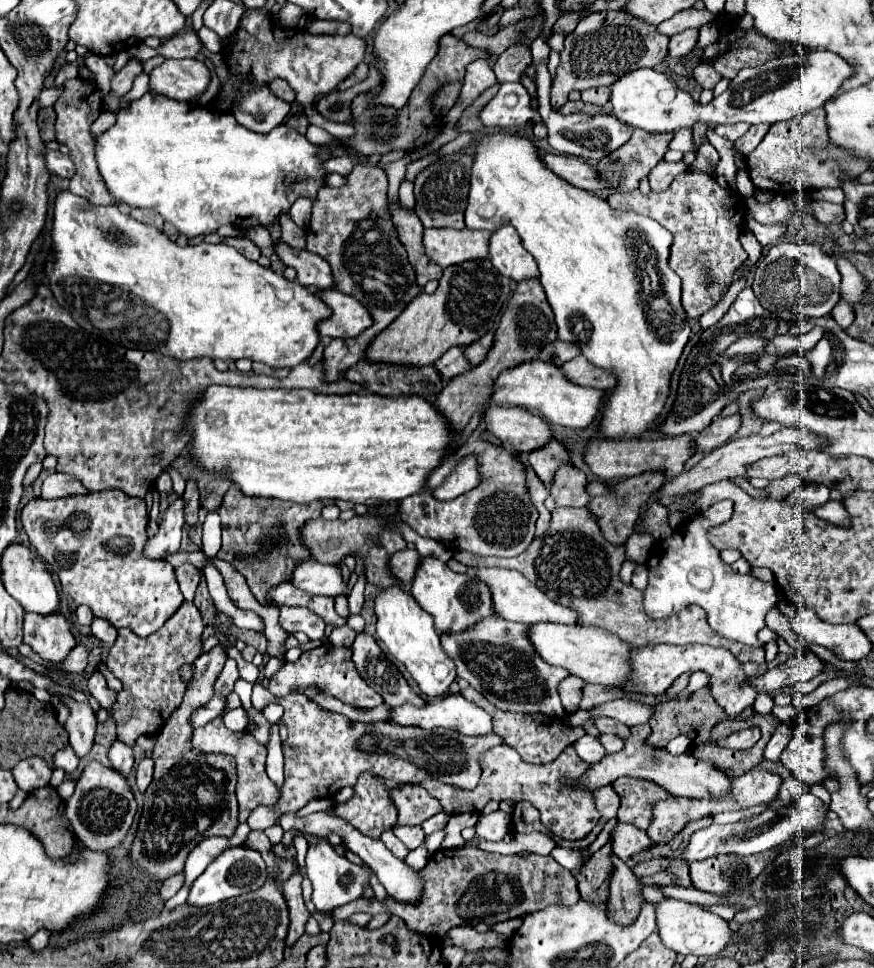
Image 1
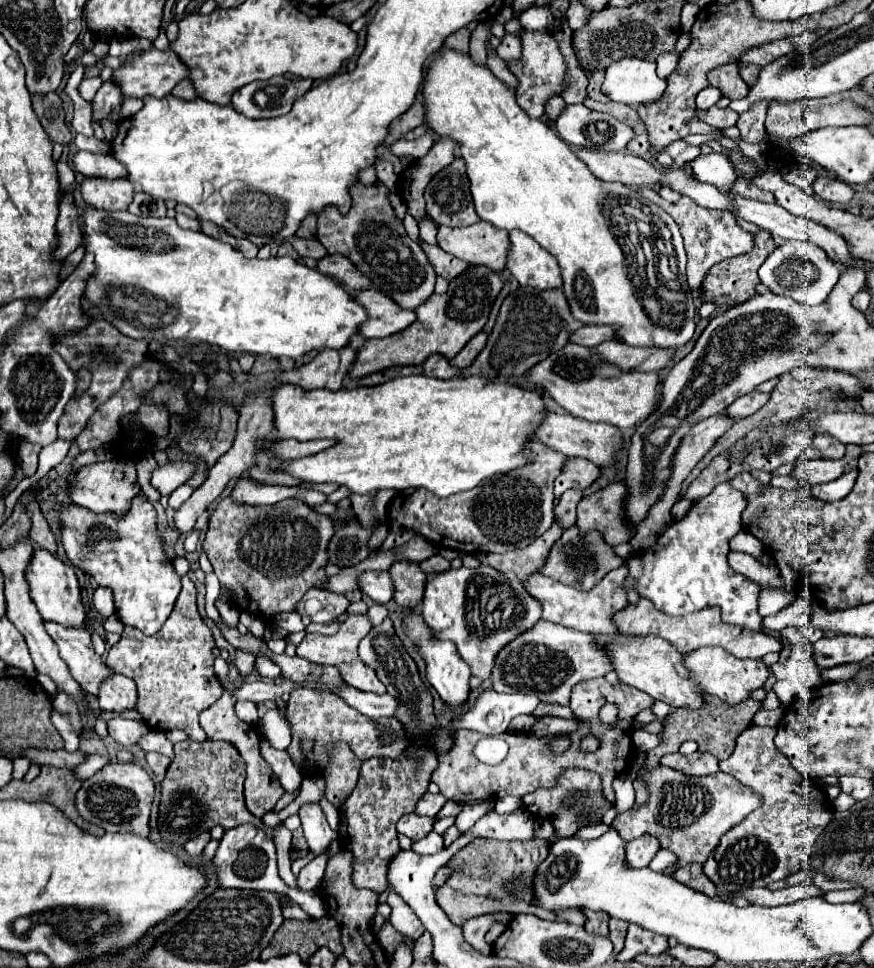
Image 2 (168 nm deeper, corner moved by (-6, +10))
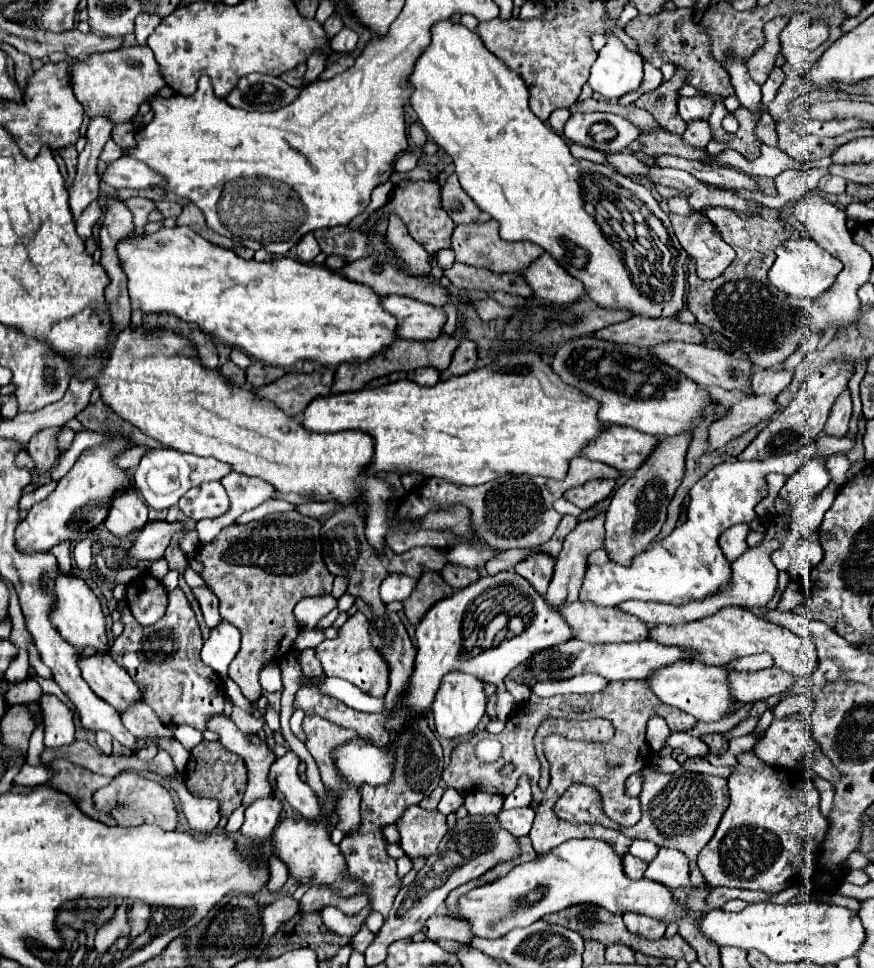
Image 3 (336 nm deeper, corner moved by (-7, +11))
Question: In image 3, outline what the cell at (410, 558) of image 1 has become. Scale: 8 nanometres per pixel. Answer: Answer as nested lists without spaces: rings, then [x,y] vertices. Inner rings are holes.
[[[446,565],[444,571],[442,571],[442,577],[452,589],[462,589],[462,587],[468,587],[474,581],[478,581],[480,575],[474,569],[464,569],[464,567],[458,567],[458,565]]]

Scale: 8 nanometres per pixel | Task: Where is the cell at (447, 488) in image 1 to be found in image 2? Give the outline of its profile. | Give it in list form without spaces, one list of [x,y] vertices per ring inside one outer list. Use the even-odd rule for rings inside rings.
[[[401,376],[401,378],[393,378],[385,384],[379,384],[379,386],[369,386],[369,388],[353,388],[353,390],[347,390],[347,388],[341,388],[337,392],[331,392],[327,388],[321,388],[321,390],[301,390],[299,386],[295,384],[281,384],[279,388],[275,388],[269,396],[271,400],[271,406],[273,406],[273,426],[277,430],[275,440],[287,440],[287,438],[295,438],[295,440],[317,440],[317,438],[335,438],[335,444],[319,454],[313,454],[313,456],[307,456],[307,458],[301,458],[301,460],[295,460],[295,462],[279,462],[275,470],[279,472],[285,472],[305,484],[325,484],[325,482],[331,482],[331,484],[343,484],[347,486],[353,494],[371,494],[371,492],[377,492],[377,490],[407,490],[407,488],[427,488],[429,492],[433,492],[435,496],[439,498],[445,498],[445,496],[451,496],[451,494],[457,494],[457,492],[467,492],[471,488],[475,488],[481,480],[485,478],[491,478],[495,474],[505,474],[509,470],[515,470],[519,466],[523,466],[527,460],[525,456],[521,454],[521,448],[525,446],[525,442],[529,440],[529,436],[533,434],[533,430],[539,426],[539,422],[543,420],[545,416],[545,406],[543,406],[543,398],[539,392],[535,390],[523,390],[519,386],[511,386],[511,384],[505,384],[505,382],[491,382],[491,380],[485,380],[481,376],[471,376],[471,378],[451,378],[451,380],[437,380],[437,378],[427,378],[427,376]]]

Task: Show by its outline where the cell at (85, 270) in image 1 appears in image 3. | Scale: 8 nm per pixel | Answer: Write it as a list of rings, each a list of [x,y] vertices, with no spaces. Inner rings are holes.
[[[164,227],[152,235],[134,235],[130,241],[118,245],[118,255],[128,275],[132,309],[172,313],[184,321],[198,323],[202,331],[268,365],[292,367],[298,361],[314,361],[322,367],[338,367],[340,363],[360,363],[384,353],[396,339],[398,321],[380,305],[382,297],[366,285],[348,281],[326,267],[308,265],[290,257],[264,263],[246,261],[230,249],[212,245],[188,227]]]

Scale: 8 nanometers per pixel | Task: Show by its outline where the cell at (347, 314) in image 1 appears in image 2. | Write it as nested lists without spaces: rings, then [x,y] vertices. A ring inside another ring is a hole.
[[[357,290],[355,302],[367,312],[367,320],[359,326],[359,336],[363,338],[385,338],[399,330],[405,330],[413,320],[413,310],[399,308],[391,298],[377,290]]]

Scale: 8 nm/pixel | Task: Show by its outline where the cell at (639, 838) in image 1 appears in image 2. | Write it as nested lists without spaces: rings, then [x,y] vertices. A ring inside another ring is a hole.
[[[643,834],[643,838],[635,838],[633,842],[629,842],[625,846],[625,854],[627,854],[627,862],[631,868],[645,868],[649,866],[651,858],[661,850],[659,846],[659,838],[651,836],[651,834]]]

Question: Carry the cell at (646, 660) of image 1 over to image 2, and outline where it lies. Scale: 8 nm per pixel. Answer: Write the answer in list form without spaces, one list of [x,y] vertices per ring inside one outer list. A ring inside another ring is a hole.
[[[703,646],[699,650],[693,650],[691,654],[683,654],[683,664],[687,666],[689,678],[711,696],[721,698],[727,704],[739,704],[751,696],[753,690],[761,688],[767,680],[767,666],[761,660],[741,660],[733,654],[727,654],[721,646]]]

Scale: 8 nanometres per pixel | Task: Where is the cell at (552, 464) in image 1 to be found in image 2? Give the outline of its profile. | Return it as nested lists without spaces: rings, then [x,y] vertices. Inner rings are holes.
[[[567,456],[567,466],[559,472],[559,478],[555,478],[555,496],[561,496],[569,488],[587,488],[595,478],[599,476],[599,466],[593,462],[587,462],[583,458],[571,458]]]

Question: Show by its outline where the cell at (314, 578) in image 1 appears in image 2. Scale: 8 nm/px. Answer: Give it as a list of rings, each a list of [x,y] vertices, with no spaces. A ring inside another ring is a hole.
[[[367,570],[359,574],[359,590],[379,604],[389,602],[393,598],[393,582],[389,578],[389,572]]]

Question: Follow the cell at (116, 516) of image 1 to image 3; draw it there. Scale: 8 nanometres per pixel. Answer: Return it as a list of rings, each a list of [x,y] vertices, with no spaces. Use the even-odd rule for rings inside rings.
[[[142,573],[138,579],[130,581],[126,591],[126,603],[140,625],[154,625],[166,611],[168,593],[158,579],[150,573]]]

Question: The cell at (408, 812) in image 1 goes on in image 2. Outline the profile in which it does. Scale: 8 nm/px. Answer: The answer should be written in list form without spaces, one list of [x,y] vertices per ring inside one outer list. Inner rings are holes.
[[[423,794],[423,798],[417,802],[417,808],[415,808],[415,814],[419,816],[435,816],[443,804],[447,802],[447,798],[443,798],[443,794]]]

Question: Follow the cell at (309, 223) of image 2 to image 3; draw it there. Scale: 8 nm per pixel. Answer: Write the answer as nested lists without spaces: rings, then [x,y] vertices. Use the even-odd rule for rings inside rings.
[[[308,233],[300,239],[300,243],[296,245],[296,255],[300,261],[312,261],[316,255],[320,255],[320,247],[312,233]]]

